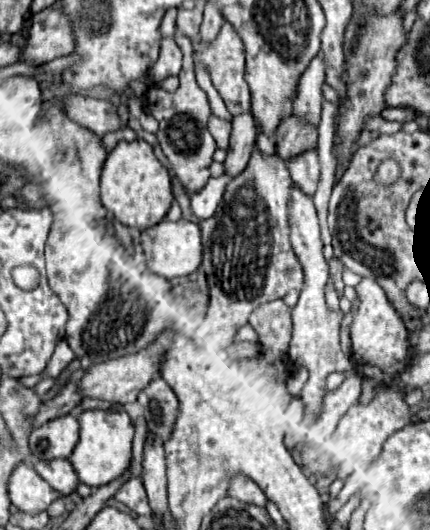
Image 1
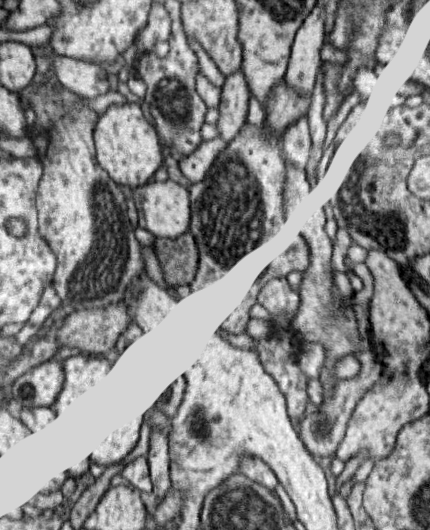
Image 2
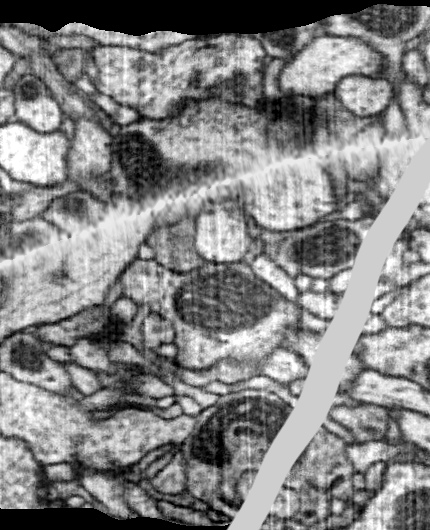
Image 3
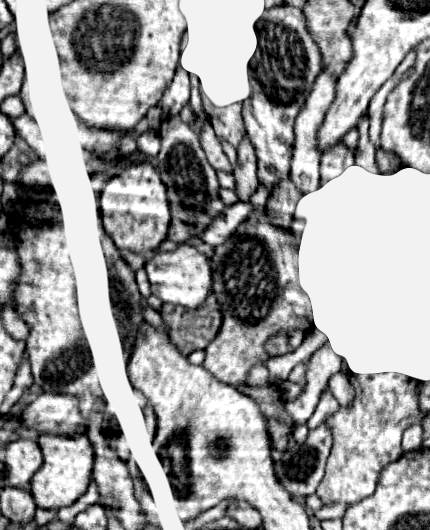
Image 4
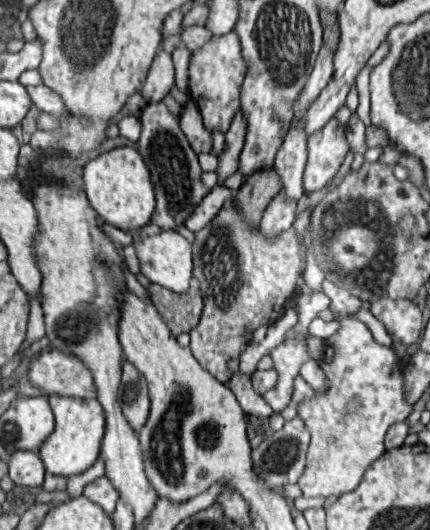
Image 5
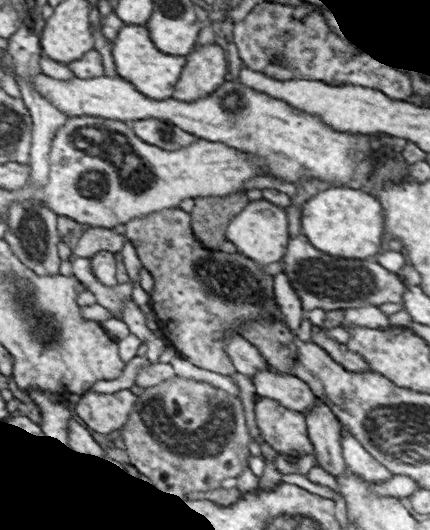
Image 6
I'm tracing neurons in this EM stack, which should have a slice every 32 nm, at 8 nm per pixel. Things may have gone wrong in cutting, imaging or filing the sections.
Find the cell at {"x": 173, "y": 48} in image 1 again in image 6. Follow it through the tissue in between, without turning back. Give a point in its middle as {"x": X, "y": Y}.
{"x": 421, "y": 310}

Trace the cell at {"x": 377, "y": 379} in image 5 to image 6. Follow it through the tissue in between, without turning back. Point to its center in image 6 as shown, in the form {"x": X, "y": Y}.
{"x": 54, "y": 350}

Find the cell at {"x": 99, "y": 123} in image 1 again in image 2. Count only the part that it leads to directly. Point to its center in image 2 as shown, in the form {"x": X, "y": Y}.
{"x": 88, "y": 80}

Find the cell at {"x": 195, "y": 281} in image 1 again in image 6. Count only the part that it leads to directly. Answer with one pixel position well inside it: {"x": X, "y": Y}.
{"x": 209, "y": 216}

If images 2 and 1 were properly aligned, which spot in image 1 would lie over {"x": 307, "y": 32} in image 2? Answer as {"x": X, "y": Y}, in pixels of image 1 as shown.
{"x": 313, "y": 75}

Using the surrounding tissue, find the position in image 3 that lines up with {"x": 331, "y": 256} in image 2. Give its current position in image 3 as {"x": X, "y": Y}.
{"x": 191, "y": 385}

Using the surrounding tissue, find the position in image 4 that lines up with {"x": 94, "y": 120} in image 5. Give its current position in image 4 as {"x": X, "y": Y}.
{"x": 113, "y": 138}

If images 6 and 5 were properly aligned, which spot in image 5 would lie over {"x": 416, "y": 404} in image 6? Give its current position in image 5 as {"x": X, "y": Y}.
{"x": 256, "y": 44}

